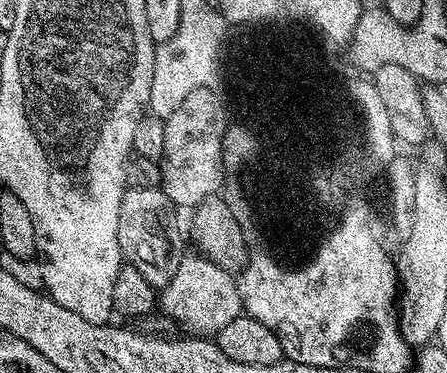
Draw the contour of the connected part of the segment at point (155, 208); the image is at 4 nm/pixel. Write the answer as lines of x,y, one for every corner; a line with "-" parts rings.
128,185
121,200
121,216
117,220
120,251
138,264
143,276
156,288
167,286
185,257
183,238
179,235
177,207
162,188
141,188

